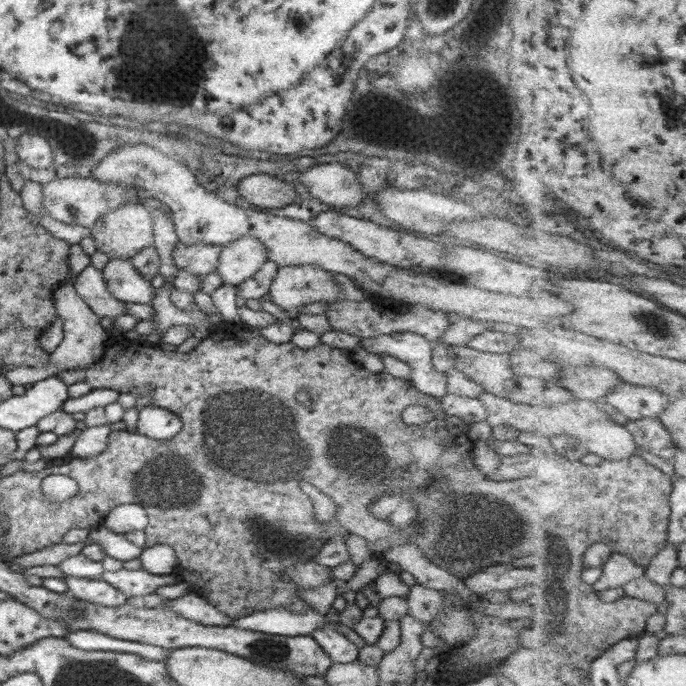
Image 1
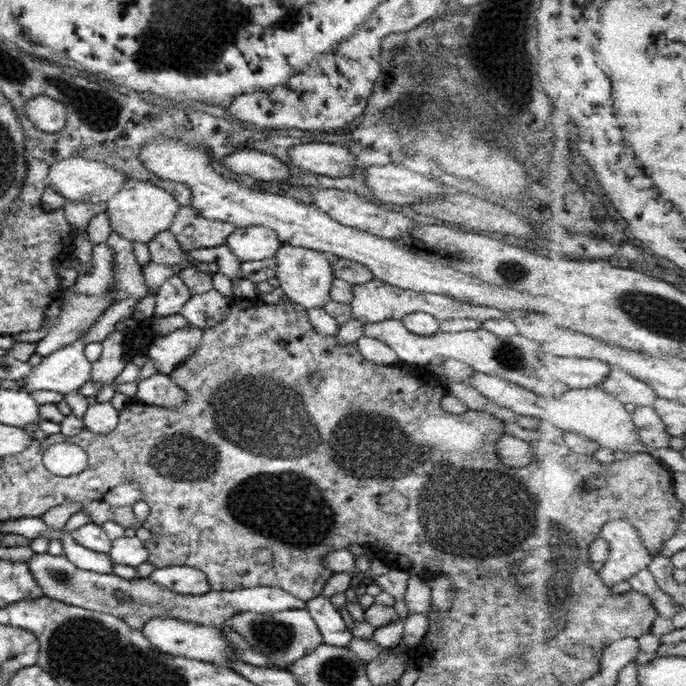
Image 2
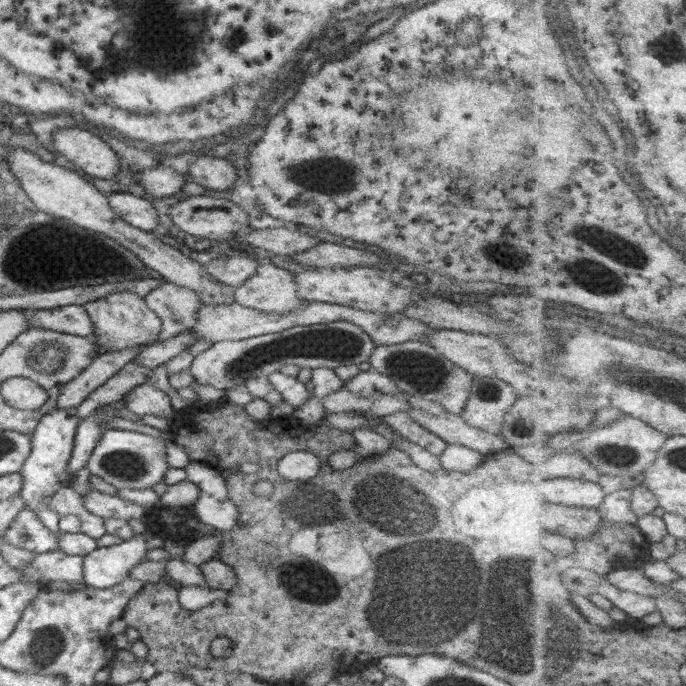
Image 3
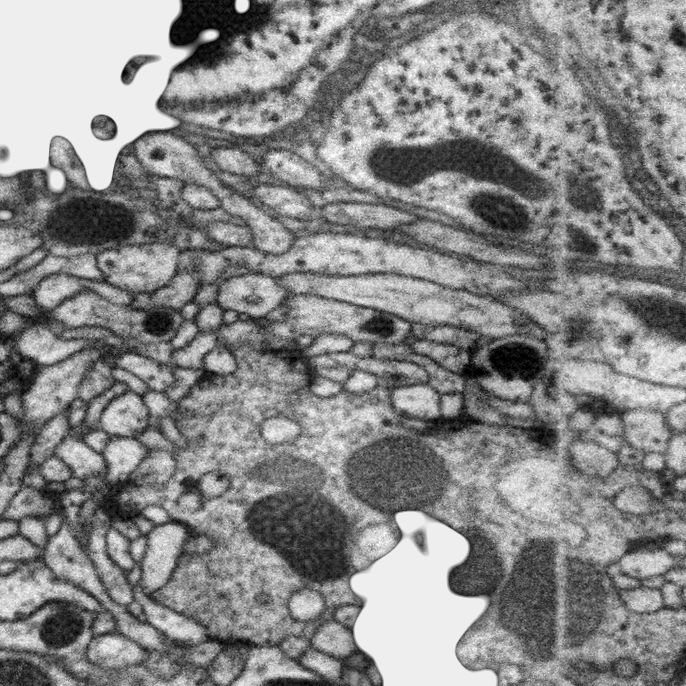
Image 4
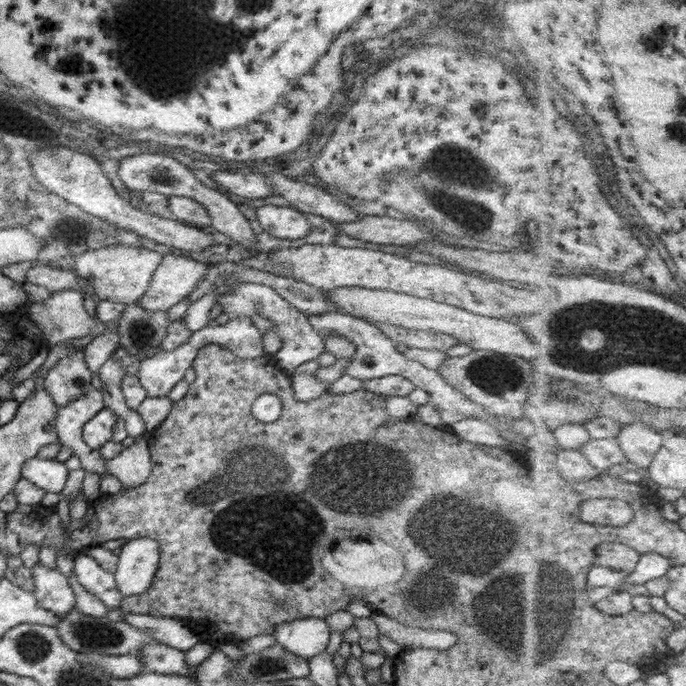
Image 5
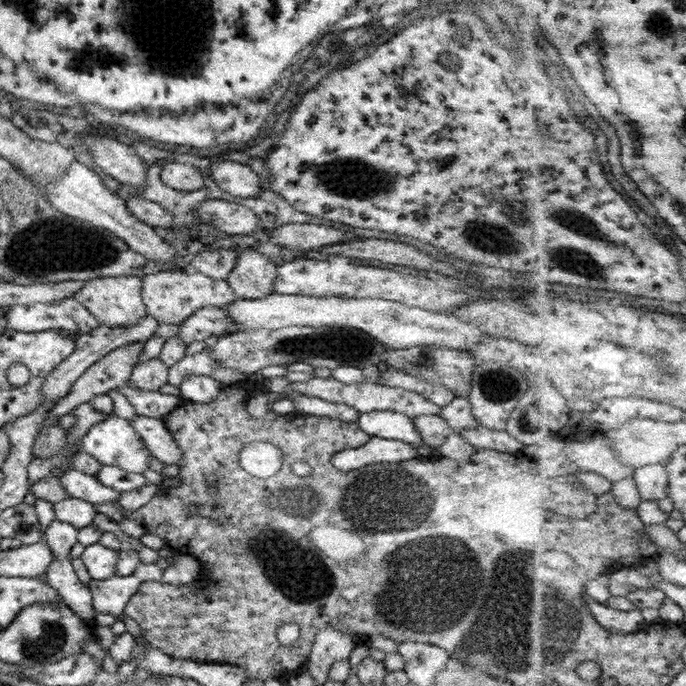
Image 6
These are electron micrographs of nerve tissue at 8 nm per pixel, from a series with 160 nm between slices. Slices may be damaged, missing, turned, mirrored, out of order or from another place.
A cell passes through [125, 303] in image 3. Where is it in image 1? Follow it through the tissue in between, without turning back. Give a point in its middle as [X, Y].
[122, 233]

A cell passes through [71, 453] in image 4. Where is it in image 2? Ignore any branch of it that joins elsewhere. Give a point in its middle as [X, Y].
[11, 408]

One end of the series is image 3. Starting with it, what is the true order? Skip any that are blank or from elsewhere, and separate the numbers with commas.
3, 6, 4, 5, 2, 1

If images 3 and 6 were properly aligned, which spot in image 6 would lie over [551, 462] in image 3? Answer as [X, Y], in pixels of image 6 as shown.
[555, 464]

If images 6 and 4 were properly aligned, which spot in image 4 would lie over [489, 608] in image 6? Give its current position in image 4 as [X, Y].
[515, 597]

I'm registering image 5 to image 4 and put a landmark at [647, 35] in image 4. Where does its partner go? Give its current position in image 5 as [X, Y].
[631, 41]

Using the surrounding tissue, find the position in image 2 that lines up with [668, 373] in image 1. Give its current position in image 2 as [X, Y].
[680, 364]

